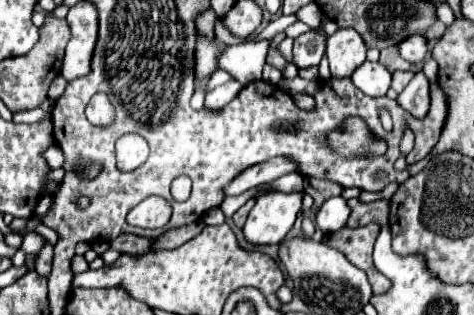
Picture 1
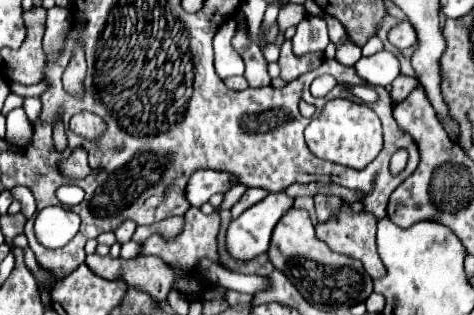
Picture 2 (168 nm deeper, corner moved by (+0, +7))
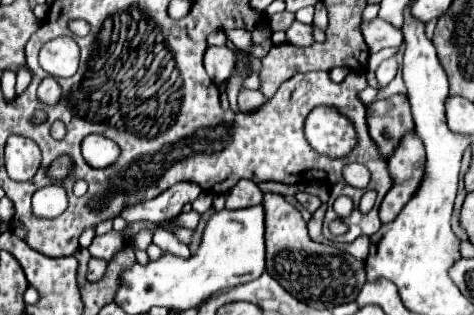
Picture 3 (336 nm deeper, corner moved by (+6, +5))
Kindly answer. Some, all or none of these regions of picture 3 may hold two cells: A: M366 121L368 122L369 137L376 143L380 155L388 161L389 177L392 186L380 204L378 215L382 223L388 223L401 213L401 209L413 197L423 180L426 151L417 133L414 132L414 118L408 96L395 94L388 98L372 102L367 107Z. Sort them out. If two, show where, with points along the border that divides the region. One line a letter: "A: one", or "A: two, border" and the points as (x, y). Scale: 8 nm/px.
A: two, border (413, 131), (408, 132), (400, 140), (388, 161)

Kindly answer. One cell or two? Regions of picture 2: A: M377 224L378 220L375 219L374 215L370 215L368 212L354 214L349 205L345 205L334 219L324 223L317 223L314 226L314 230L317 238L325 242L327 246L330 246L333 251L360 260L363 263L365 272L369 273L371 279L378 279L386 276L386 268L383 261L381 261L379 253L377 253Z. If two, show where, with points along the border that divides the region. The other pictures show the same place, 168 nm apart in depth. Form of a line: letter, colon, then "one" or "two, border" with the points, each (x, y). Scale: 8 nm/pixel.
A: one

